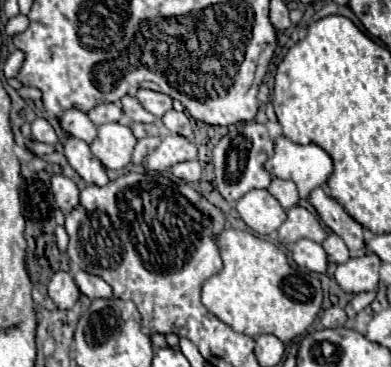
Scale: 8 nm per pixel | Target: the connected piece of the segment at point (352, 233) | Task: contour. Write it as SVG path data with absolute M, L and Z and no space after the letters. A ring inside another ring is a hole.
M324 186L312 190L308 196L308 202L316 208L320 220L334 234L338 234L350 250L362 250L364 248L364 228L356 220L352 220L334 198L330 198L330 194L326 192Z

